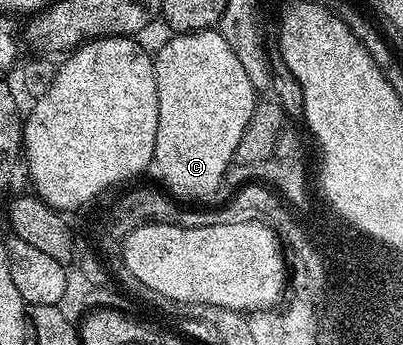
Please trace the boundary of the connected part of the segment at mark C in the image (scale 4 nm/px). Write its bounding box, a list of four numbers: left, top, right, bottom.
[154,29,258,199]

